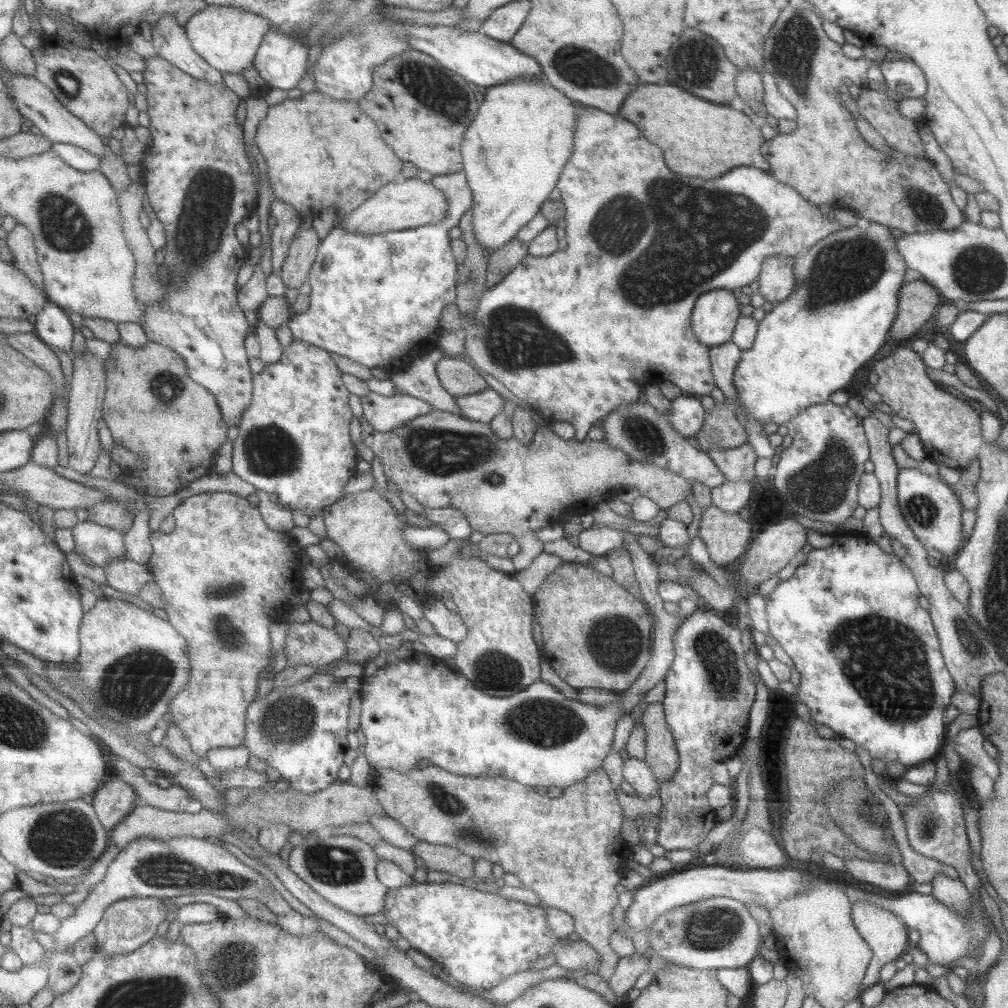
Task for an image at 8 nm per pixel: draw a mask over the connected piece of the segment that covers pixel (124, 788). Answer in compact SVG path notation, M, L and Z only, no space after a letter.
M115 773L111 774L110 778L103 783L103 787L93 795L93 805L98 817L110 832L140 803L135 788Z

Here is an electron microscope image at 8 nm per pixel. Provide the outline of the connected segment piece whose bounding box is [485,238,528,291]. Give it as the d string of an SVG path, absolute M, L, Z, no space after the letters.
M513 238L493 251L486 266L485 291L497 284L519 261L528 255L528 245Z

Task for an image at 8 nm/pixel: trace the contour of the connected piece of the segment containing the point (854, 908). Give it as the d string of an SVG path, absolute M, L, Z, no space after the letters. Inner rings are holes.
M856 900L851 905L851 921L857 929L859 936L867 943L871 949L872 957L867 965L863 980L859 982L859 991L862 992L867 986L879 982L881 967L888 962L901 958L902 952L910 945L907 940L907 928L895 917L887 912L864 900Z

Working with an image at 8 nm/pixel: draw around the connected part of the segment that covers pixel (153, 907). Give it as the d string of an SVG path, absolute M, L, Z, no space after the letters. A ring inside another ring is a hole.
M131 897L115 901L106 910L106 914L94 930L97 939L97 951L104 955L115 956L121 953L133 953L156 937L161 922L167 921L169 902L161 897Z

